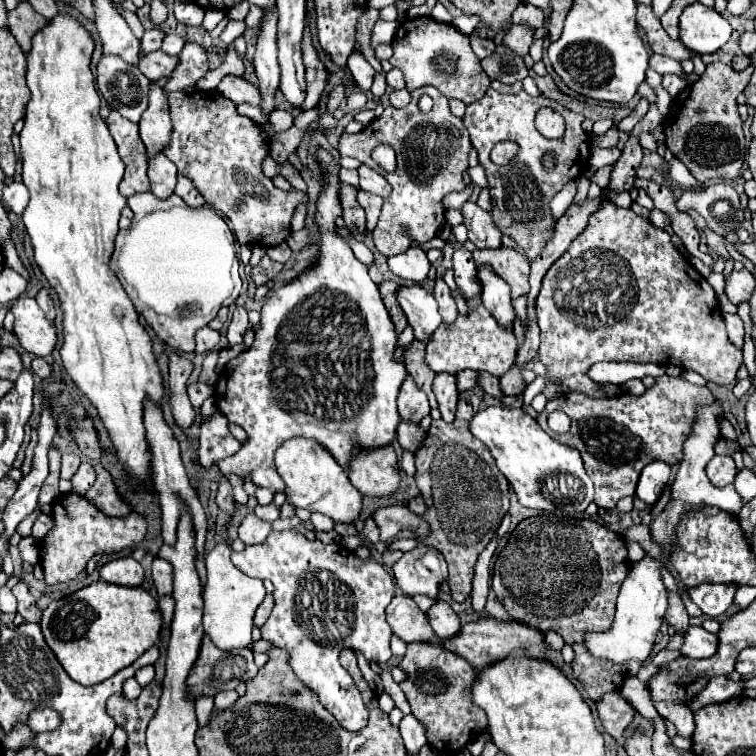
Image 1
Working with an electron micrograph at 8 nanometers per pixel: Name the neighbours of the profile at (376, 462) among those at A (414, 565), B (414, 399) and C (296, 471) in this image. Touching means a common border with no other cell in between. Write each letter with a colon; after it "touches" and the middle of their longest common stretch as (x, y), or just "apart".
A: apart
B: apart
C: touches (353, 484)

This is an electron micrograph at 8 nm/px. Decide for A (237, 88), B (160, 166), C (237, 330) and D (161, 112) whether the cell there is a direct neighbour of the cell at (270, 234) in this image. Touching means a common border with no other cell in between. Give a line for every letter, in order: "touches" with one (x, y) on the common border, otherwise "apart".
A: touches (225, 96)
B: touches (171, 161)
C: apart
D: touches (171, 122)

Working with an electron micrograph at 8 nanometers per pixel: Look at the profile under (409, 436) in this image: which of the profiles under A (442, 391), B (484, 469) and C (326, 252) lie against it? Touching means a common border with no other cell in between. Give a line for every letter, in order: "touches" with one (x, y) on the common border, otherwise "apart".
A: apart
B: touches (421, 442)
C: touches (396, 428)

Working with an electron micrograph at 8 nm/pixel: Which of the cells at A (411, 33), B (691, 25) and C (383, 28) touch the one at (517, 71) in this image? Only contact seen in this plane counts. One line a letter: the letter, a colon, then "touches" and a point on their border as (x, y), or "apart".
A: touches (484, 71)
B: apart
C: apart

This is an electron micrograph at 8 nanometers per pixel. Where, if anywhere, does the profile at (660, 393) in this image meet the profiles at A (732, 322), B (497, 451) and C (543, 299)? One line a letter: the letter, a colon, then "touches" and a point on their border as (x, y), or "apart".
A: apart
B: touches (574, 448)
C: touches (577, 392)

